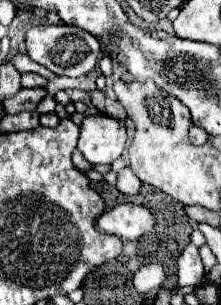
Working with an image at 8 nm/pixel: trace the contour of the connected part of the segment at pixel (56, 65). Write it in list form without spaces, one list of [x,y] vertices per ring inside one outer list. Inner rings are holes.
[[[32,26],[26,32],[26,50],[28,56],[52,70],[58,76],[84,76],[94,70],[98,64],[100,54],[100,42],[88,34],[86,30],[78,30],[74,26]]]

